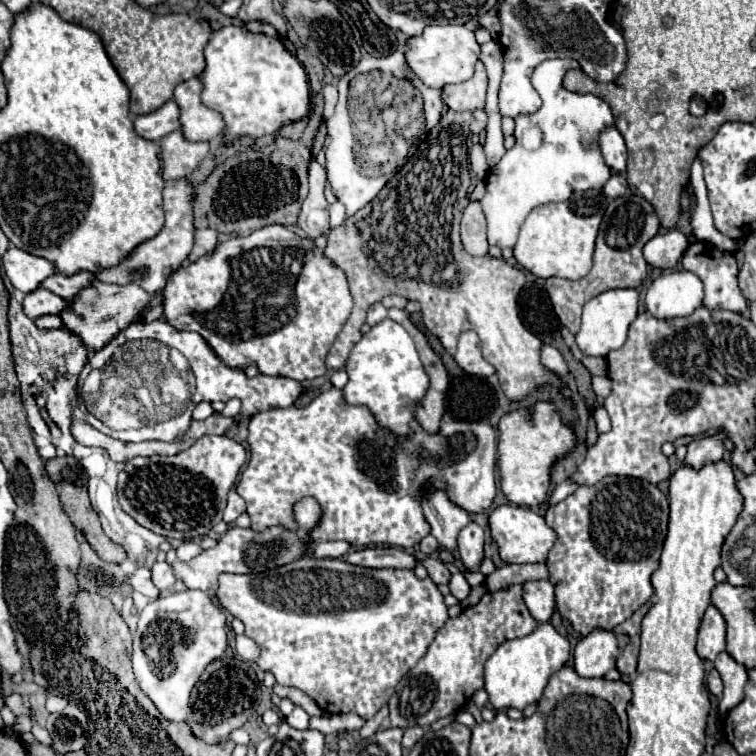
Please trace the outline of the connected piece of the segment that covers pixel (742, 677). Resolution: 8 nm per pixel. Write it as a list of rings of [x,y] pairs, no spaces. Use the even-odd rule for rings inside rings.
[[[721,652],[717,656],[715,668],[721,674],[723,684],[725,684],[725,692],[719,702],[719,714],[725,716],[743,698],[743,686],[747,682],[747,668],[735,662],[727,652]]]

